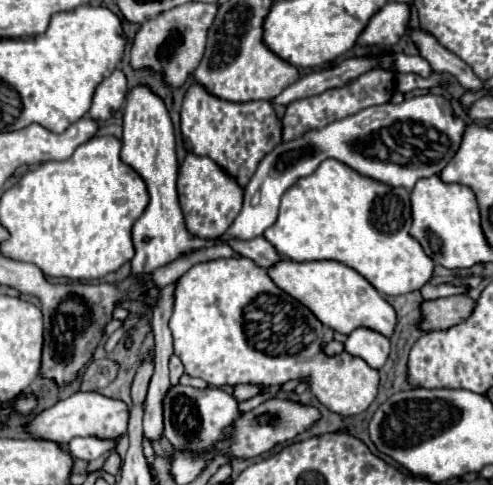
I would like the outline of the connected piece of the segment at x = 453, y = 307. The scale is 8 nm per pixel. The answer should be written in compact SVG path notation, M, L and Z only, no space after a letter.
M454 295L454 297L444 297L444 299L434 299L434 301L424 301L422 303L422 327L424 331L432 329L446 329L450 325L460 323L472 313L474 301L466 295Z

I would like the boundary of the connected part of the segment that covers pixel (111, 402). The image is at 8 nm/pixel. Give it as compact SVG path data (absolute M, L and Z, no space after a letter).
M96 391L92 393L74 393L66 401L58 401L52 409L46 409L38 413L28 429L40 437L50 439L56 443L66 445L72 437L98 437L98 439L118 439L118 435L124 435L128 427L128 407L122 401L104 397Z

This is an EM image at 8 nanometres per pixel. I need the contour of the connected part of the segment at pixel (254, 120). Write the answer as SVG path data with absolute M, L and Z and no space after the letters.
M192 85L184 97L180 129L188 153L210 157L234 177L240 187L246 187L264 155L282 143L282 119L276 115L270 101L230 103L208 95L200 85Z

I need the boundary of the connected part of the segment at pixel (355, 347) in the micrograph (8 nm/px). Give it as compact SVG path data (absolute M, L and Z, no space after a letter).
M360 327L348 335L344 351L364 359L374 369L380 369L390 355L390 341L372 329Z

